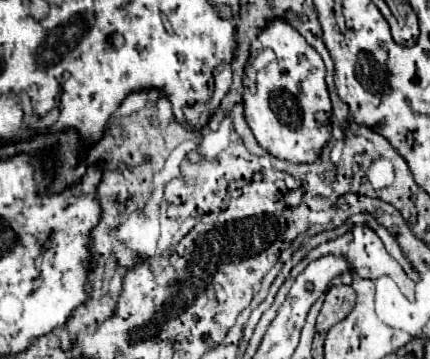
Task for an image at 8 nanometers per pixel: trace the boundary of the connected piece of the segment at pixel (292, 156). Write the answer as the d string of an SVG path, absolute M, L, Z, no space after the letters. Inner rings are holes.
M273 18L267 28L261 30L257 40L253 40L251 52L261 52L265 48L275 52L275 60L259 70L255 78L245 78L245 116L249 128L253 130L259 146L271 156L293 164L311 164L321 156L325 144L331 140L333 106L325 84L325 64L321 56L305 42L305 38L293 26L289 26L289 22L281 22L281 18Z

